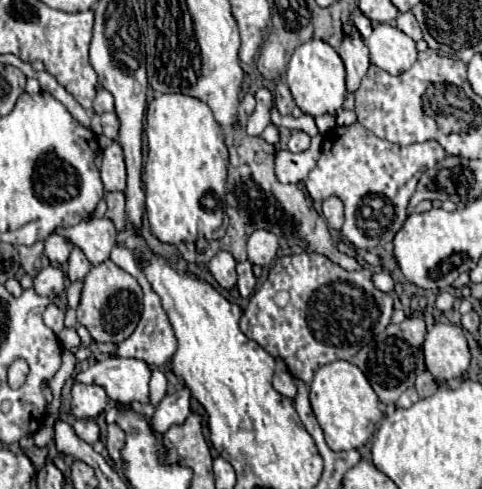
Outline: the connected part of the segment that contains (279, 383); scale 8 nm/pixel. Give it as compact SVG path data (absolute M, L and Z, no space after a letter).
M277 370L275 372L275 376L273 376L273 388L281 396L285 396L289 400L295 400L295 396L297 396L297 384L293 382L293 378L291 378L291 374L287 370Z

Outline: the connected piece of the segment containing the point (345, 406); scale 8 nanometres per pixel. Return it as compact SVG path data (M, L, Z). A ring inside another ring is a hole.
M337 360L321 366L315 372L315 378L309 388L311 388L311 394L309 394L311 408L325 434L325 442L331 450L339 452L339 450L361 448L371 438L375 424L381 418L379 400L369 380L355 364L347 360Z

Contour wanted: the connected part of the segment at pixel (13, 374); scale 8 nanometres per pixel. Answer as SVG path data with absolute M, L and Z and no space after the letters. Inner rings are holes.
M25 360L13 362L13 364L9 366L9 386L19 388L19 386L25 382L27 374L29 374L29 366L27 366Z

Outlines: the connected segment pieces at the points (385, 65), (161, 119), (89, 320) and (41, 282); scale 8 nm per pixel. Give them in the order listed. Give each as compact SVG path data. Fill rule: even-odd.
M377 24L373 34L365 40L371 54L371 64L389 74L401 74L409 70L417 58L415 42L401 30L389 24Z
M159 94L147 106L147 164L143 168L143 184L145 184L145 210L149 218L151 232L165 244L181 244L181 242L197 242L199 234L205 236L207 242L221 238L223 228L223 196L225 196L225 180L227 180L227 146L223 142L221 126L217 124L211 108L191 96L185 94Z
M105 260L99 266L93 266L83 280L81 302L77 308L77 322L85 326L95 342L113 342L119 344L129 338L141 318L143 308L143 290L139 282L115 266L111 260Z
M57 266L43 268L33 280L33 288L35 288L35 292L39 296L47 296L47 298L59 296L65 290L65 286L63 286L63 272Z

